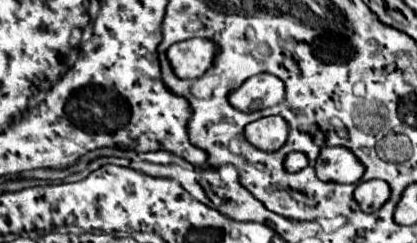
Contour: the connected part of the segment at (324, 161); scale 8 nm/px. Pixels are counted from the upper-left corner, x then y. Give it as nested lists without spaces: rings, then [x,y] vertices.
[[[323,146],[315,164],[315,172],[323,182],[357,184],[365,172],[361,162],[341,146]]]

